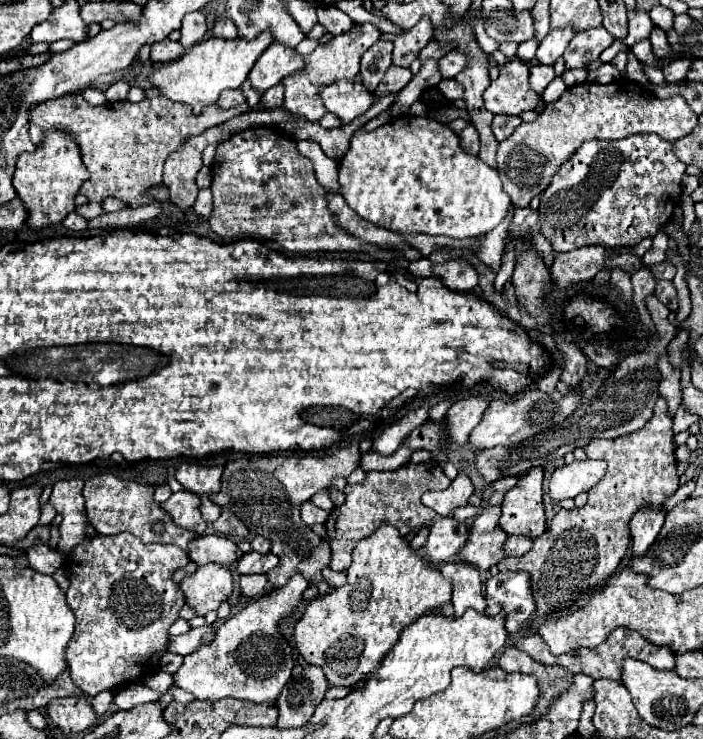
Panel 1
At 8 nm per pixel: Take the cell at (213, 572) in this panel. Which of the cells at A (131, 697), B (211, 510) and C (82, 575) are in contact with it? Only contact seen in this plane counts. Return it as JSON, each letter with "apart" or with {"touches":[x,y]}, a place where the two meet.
{"A":"apart","B":"apart","C":{"touches":[182,593]}}

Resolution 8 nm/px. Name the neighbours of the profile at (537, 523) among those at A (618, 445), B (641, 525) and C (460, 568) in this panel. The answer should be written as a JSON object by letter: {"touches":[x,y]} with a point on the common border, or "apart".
{"A":{"touches":[541,533]},"B":"apart","C":"apart"}

